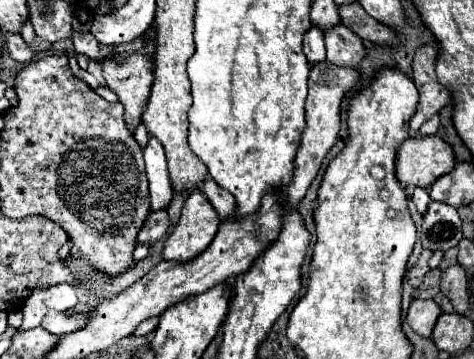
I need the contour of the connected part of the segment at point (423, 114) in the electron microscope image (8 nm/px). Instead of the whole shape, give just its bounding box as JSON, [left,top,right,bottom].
[409,46,449,130]

